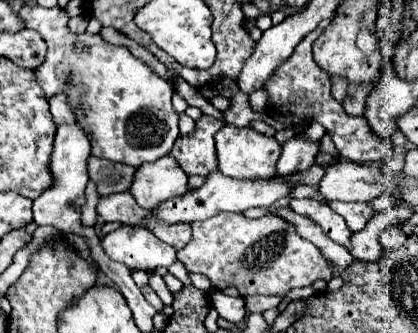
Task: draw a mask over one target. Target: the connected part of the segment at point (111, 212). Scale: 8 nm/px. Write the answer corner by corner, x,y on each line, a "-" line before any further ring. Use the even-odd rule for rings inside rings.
129,192
103,196
97,204
97,214
103,216
105,222
119,220
123,224
141,224
143,218
151,216
151,212
141,208

